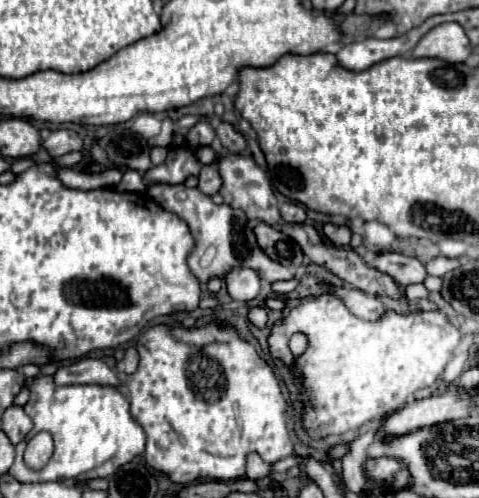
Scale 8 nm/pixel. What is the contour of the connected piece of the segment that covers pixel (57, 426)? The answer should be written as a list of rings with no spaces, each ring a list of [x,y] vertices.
[[[37,376],[33,384],[29,386],[31,396],[29,402],[23,406],[25,412],[33,420],[33,430],[29,436],[35,436],[37,432],[45,430],[53,436],[55,452],[47,466],[39,472],[31,470],[23,462],[23,442],[15,446],[15,462],[9,470],[9,474],[19,482],[63,482],[63,480],[89,480],[89,478],[107,478],[111,476],[119,466],[131,462],[137,454],[145,450],[145,432],[143,428],[133,422],[129,414],[129,400],[115,388],[115,386],[57,386],[51,376]]]

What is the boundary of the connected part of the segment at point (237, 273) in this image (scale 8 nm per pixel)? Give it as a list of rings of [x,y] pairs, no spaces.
[[[241,268],[241,270],[233,270],[231,276],[225,278],[227,280],[227,292],[233,300],[253,300],[259,294],[259,276],[255,274],[255,270],[249,268]]]

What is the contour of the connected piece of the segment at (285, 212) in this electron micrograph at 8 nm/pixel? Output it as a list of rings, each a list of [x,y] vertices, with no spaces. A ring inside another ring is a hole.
[[[285,202],[285,204],[281,204],[281,216],[287,222],[301,224],[301,222],[305,222],[305,208],[295,202]]]

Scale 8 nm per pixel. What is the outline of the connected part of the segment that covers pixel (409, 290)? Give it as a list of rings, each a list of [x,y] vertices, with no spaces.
[[[409,284],[405,286],[405,296],[409,300],[417,300],[417,298],[427,298],[427,288],[423,284]]]

